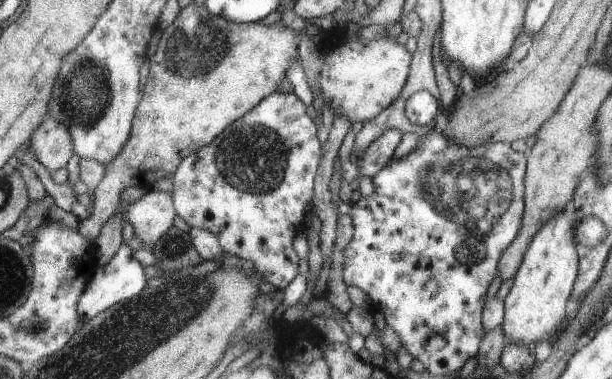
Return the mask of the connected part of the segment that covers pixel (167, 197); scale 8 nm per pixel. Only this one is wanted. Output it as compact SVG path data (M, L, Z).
M155 188L128 208L124 208L121 217L134 226L135 235L146 244L155 245L176 221L177 212L173 195Z

